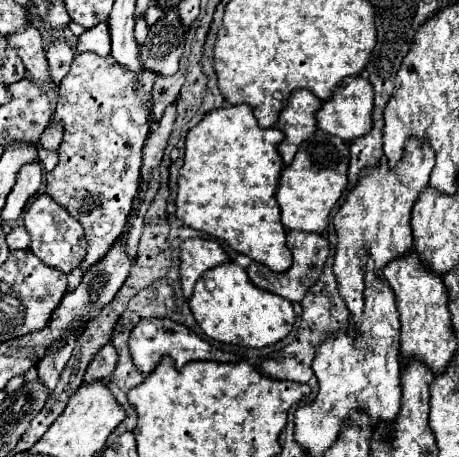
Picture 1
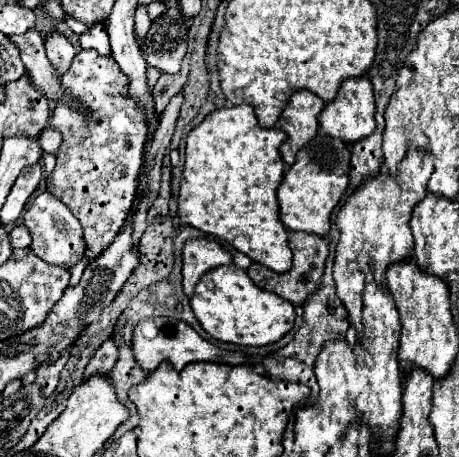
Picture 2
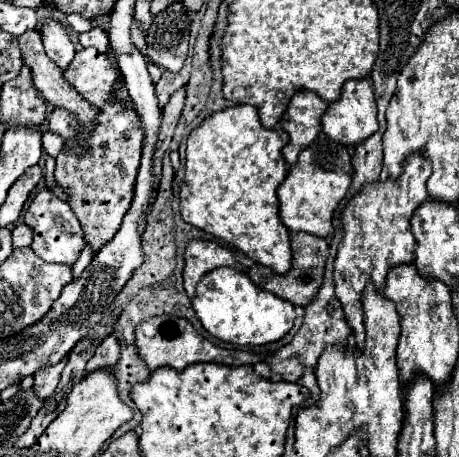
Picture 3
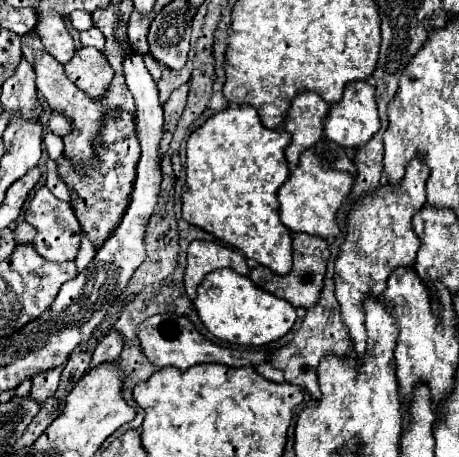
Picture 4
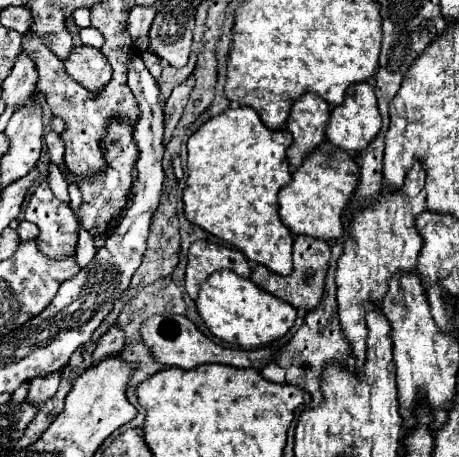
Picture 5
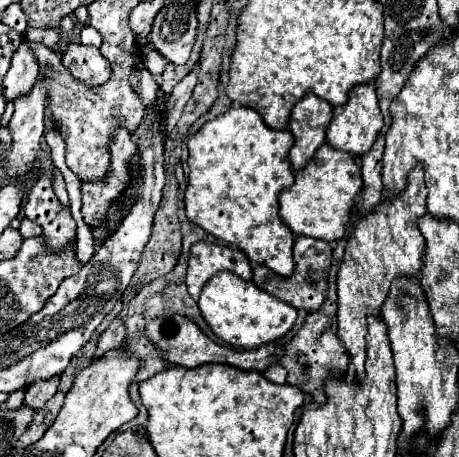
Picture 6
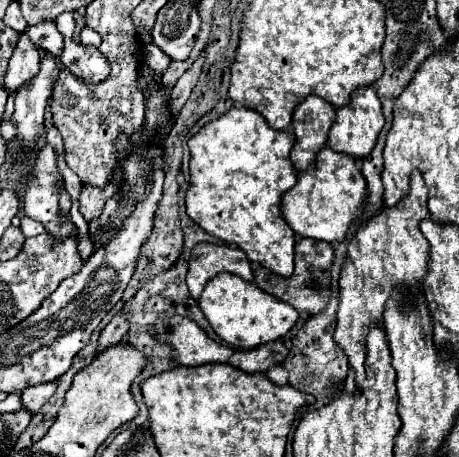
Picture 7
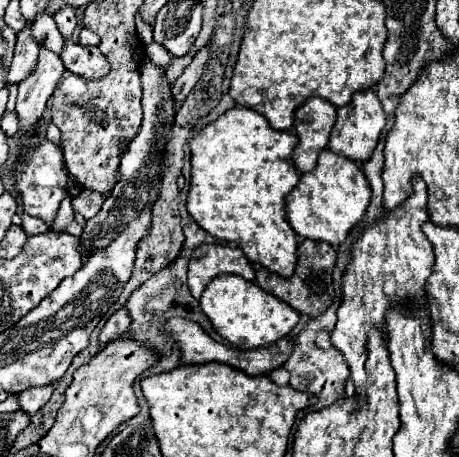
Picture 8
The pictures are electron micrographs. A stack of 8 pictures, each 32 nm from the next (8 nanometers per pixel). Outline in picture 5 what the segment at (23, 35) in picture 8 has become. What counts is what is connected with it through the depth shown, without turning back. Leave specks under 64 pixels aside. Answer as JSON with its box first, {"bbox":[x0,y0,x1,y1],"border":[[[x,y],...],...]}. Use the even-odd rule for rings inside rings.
{"bbox":[2,52,38,106],"border":[[[20,52],[16,58],[16,64],[12,66],[12,72],[2,84],[2,100],[6,106],[18,106],[18,104],[28,104],[30,96],[36,88],[38,72],[36,64],[32,64],[32,58],[28,52]]]}

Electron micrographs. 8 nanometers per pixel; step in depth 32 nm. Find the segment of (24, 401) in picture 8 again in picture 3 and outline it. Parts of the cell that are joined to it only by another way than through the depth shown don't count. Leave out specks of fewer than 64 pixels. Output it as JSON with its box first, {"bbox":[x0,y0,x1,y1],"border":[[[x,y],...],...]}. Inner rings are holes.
{"bbox":[34,360,64,400],"border":[[[64,360],[60,364],[56,364],[56,366],[44,368],[44,370],[34,374],[34,388],[36,388],[36,396],[40,396],[40,400],[46,400],[48,396],[52,396],[52,392],[58,386],[62,368],[64,368]]]}

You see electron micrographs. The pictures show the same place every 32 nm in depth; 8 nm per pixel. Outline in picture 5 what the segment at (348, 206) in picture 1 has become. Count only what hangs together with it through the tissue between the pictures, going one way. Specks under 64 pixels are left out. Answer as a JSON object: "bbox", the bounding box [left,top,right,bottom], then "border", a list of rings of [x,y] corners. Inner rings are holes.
{"bbox":[336,164,426,374],"border":[[[414,164],[406,174],[402,190],[382,194],[376,204],[372,204],[364,212],[358,212],[350,224],[350,238],[344,244],[344,254],[340,256],[336,270],[336,296],[340,328],[354,354],[358,374],[362,374],[366,358],[366,306],[382,304],[382,298],[388,292],[388,282],[396,272],[416,272],[416,260],[424,244],[424,240],[420,240],[416,232],[416,214],[426,210],[424,178],[426,172],[422,164]]]}

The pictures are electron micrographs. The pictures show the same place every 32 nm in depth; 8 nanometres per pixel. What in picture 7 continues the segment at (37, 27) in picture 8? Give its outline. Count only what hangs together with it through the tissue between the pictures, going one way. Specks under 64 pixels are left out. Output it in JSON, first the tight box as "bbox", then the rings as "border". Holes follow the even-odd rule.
{"bbox":[28,20,62,56],"border":[[[52,20],[48,22],[40,22],[36,26],[28,28],[28,36],[40,46],[40,48],[48,48],[48,52],[52,52],[54,56],[60,56],[62,52],[62,34],[58,32],[56,24]]]}

